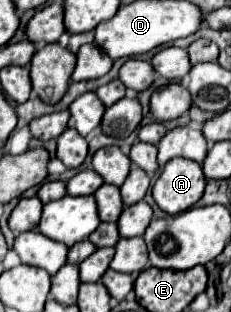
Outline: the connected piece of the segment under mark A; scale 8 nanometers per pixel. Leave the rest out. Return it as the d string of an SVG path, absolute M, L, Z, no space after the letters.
M178 158L162 168L152 188L152 196L166 214L180 214L202 198L204 186L206 176L202 174L202 166L194 160Z

